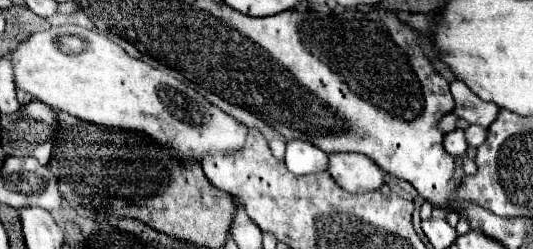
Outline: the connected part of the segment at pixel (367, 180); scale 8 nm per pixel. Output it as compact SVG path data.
M329 154L327 172L347 192L379 190L385 184L383 170L365 154Z

